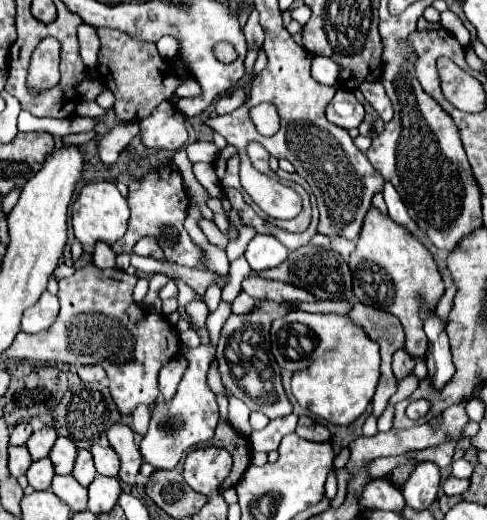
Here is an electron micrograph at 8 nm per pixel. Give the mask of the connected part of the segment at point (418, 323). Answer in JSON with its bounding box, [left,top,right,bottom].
[348,207,444,357]

